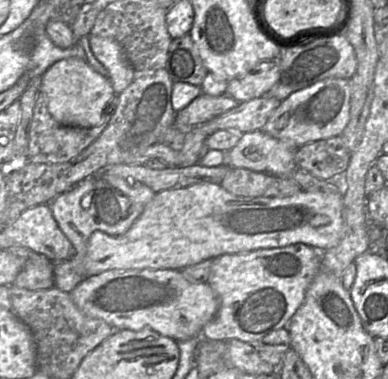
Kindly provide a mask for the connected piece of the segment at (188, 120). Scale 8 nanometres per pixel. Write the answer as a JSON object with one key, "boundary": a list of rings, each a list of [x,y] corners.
{"boundary":[[[201,93],[189,105],[175,114],[175,126],[187,134],[196,125],[201,125],[239,104],[227,94],[211,96]]]}

